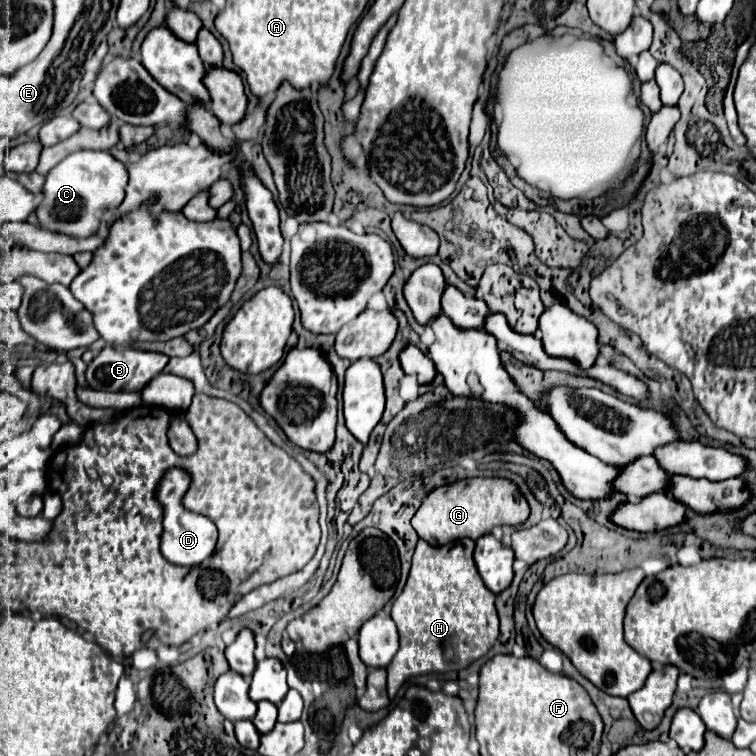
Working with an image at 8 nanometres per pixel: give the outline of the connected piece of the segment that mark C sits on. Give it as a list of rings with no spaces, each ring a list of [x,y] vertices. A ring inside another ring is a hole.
[[[76,151],[64,161],[60,161],[46,175],[44,195],[40,197],[40,211],[36,211],[38,219],[44,229],[52,229],[74,237],[88,237],[90,233],[100,229],[100,215],[122,203],[126,183],[126,167],[120,161],[116,161],[108,151]]]

